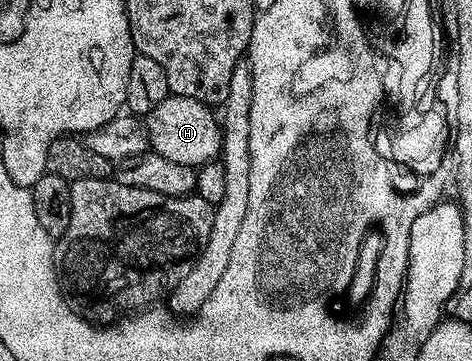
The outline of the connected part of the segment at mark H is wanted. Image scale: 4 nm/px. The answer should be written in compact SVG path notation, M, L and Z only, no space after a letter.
M170 95L147 114L147 128L152 152L163 155L163 159L171 159L174 163L183 163L200 167L208 161L215 161L221 155L221 130L219 117L210 106L202 101L174 97Z

